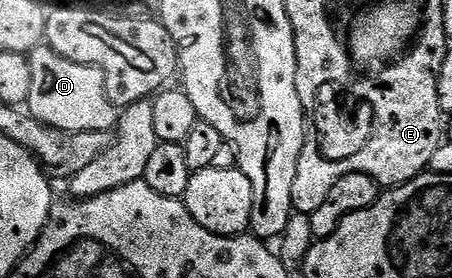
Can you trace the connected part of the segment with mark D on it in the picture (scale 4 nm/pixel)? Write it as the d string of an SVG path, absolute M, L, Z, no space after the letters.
M45 43L36 46L28 56L32 67L32 91L28 108L32 116L67 135L113 130L116 124L116 107L108 99L101 71L91 65L64 59L64 55L56 55L56 51L52 51Z

